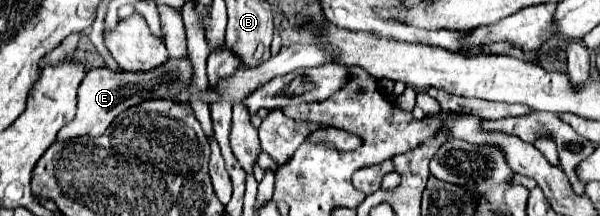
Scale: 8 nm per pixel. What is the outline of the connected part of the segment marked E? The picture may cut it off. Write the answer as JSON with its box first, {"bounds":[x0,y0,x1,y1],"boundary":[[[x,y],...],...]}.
{"bounds":[57,56,193,142],"boundary":[[[189,56],[169,58],[165,66],[159,66],[157,70],[151,70],[149,74],[133,74],[125,70],[115,72],[107,66],[95,68],[83,78],[79,86],[77,116],[73,118],[73,122],[61,128],[61,132],[57,134],[57,140],[65,142],[75,136],[101,136],[123,110],[153,98],[175,98],[177,94],[181,94],[181,90],[189,90],[191,82],[193,82],[193,64]]]}

